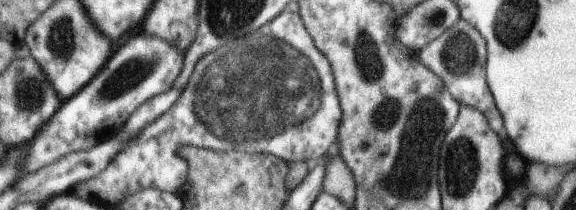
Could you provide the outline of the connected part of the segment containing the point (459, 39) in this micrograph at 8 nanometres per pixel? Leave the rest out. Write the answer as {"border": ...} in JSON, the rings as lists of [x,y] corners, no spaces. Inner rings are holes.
{"border":[[[459,19],[450,29],[446,29],[440,37],[424,45],[418,53],[420,63],[443,79],[447,91],[451,92],[460,106],[475,107],[487,116],[488,123],[501,136],[507,137],[503,114],[495,103],[492,92],[486,83],[486,40],[477,28],[467,20]]]}

